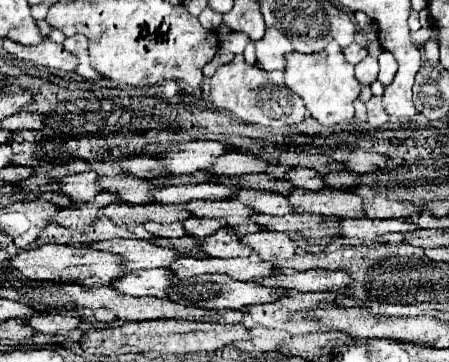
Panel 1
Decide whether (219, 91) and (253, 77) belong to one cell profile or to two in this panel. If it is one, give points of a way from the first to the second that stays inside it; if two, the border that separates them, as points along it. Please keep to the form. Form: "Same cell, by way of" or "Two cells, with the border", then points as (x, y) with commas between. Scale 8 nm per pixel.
Same cell, by way of (237, 84)

